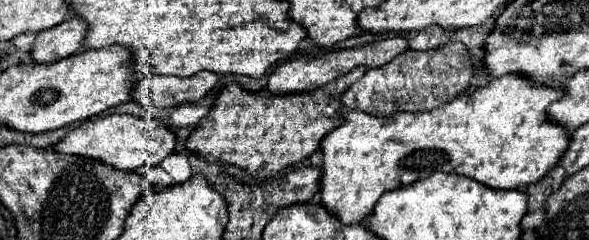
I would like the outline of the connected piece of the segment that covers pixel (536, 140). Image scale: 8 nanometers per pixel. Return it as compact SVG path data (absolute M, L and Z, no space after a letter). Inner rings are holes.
M510 72L508 76L492 80L490 84L476 88L474 92L466 92L428 112L396 112L394 116L378 118L366 116L362 110L348 110L346 122L326 134L320 144L324 152L320 182L322 204L326 204L326 208L330 208L344 224L354 224L372 214L384 192L412 184L434 172L470 176L496 190L526 188L528 184L542 180L568 150L572 140L570 132L562 124L552 122L546 114L548 106L564 94L566 90L560 86L540 86L528 76Z

